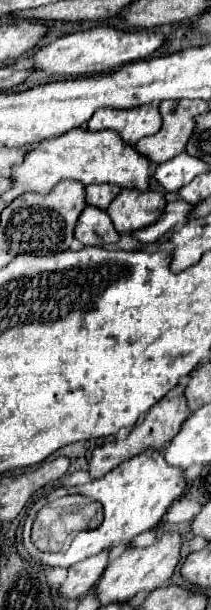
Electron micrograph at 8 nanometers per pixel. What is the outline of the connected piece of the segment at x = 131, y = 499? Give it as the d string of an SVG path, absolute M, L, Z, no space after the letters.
M149 448L149 452L141 452L125 462L121 462L117 468L113 468L109 474L105 474L103 478L97 478L97 480L91 480L83 486L75 486L75 488L69 488L67 492L69 494L85 494L85 496L91 496L95 500L99 500L103 504L103 510L105 510L105 520L99 528L95 530L87 530L87 532L79 532L67 554L43 554L39 552L29 534L31 534L31 524L33 524L33 516L35 512L47 502L47 498L41 498L29 512L27 516L27 522L25 522L25 530L23 530L23 542L25 542L25 548L27 552L39 562L47 564L47 566L63 566L63 568L69 568L71 564L79 562L79 560L85 560L87 556L93 556L105 548L115 548L117 544L125 542L125 540L133 540L137 534L149 530L149 528L155 528L159 524L159 520L163 518L163 514L167 512L167 508L171 506L173 500L181 498L183 490L185 490L187 482L185 482L185 476L183 476L183 470L181 468L175 468L171 464L167 464L165 456L163 456L163 450L155 450L155 448Z

